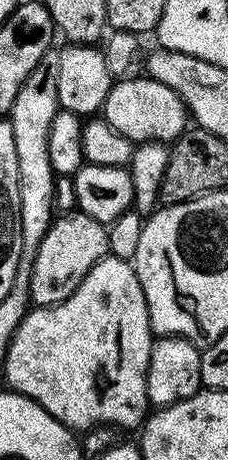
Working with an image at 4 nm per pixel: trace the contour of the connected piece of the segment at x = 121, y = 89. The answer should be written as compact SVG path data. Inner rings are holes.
M152 78L121 80L110 87L103 105L104 123L134 142L173 142L186 131L187 109L181 97Z

